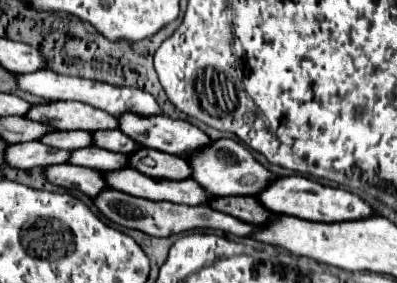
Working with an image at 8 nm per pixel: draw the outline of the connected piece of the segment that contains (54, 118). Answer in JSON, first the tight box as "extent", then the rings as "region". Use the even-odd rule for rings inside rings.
{"extent":[28,101,118,133],"region":[[[54,101],[42,107],[32,107],[28,119],[42,119],[42,123],[54,123],[54,127],[66,131],[82,129],[92,133],[102,129],[118,129],[118,119],[78,101]]]}

